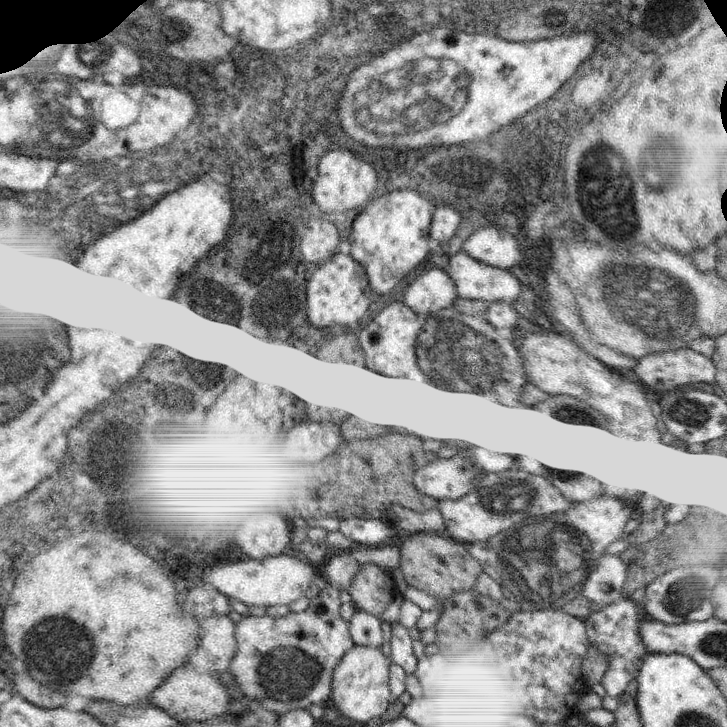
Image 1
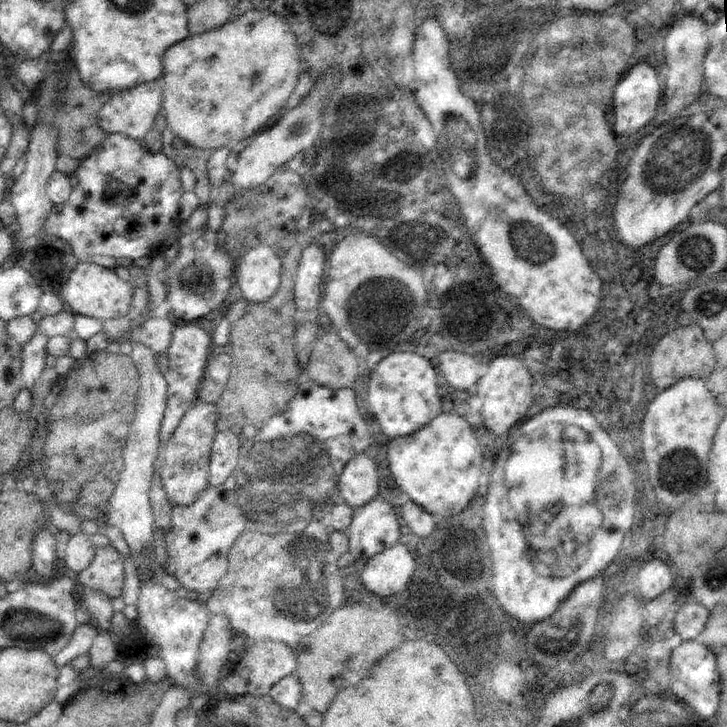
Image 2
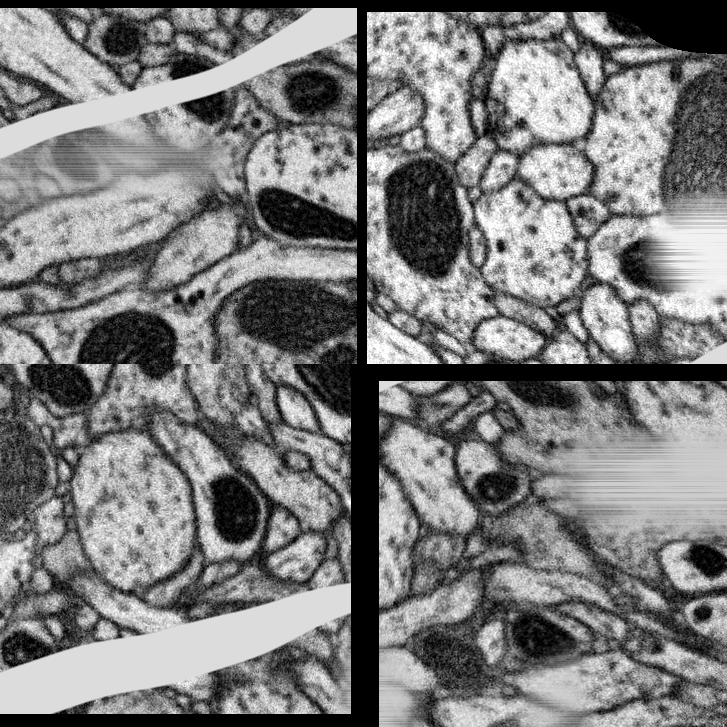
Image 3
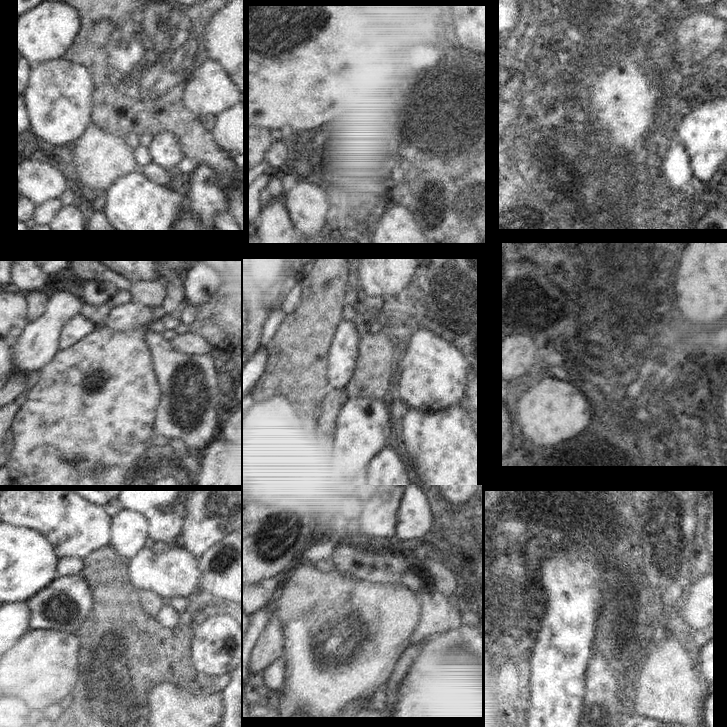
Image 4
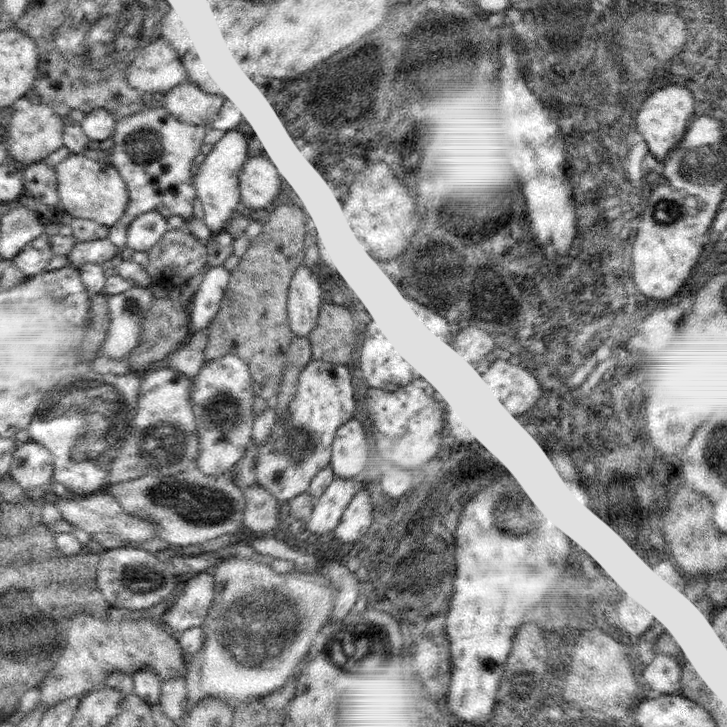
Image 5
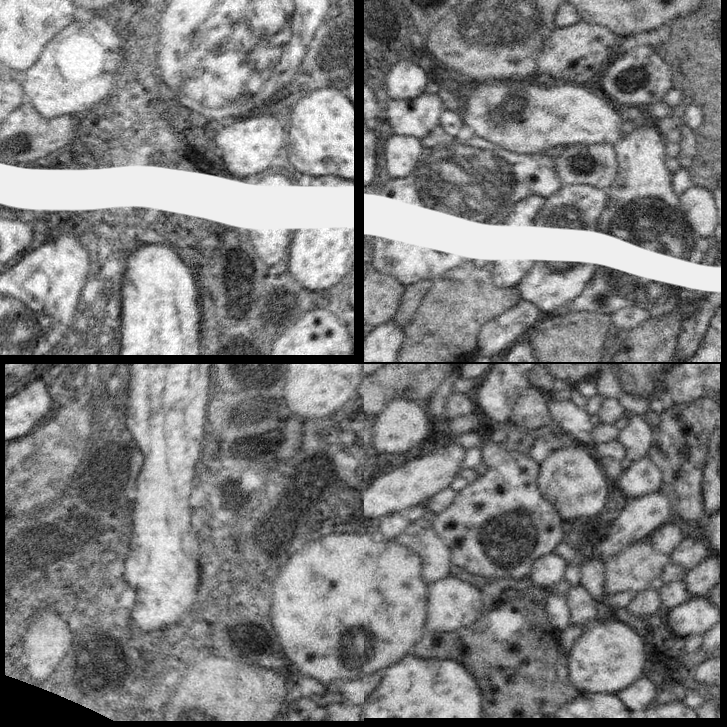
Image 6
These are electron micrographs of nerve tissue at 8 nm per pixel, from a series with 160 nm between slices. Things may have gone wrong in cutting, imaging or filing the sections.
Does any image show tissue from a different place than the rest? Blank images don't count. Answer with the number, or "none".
3

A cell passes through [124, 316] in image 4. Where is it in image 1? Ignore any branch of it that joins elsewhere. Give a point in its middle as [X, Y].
[401, 642]

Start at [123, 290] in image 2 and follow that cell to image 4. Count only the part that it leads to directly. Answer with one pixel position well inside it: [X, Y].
[145, 212]

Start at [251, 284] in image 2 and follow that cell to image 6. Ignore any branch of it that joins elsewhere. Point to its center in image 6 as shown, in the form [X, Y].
[401, 424]

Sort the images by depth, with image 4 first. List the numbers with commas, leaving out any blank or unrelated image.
4, 5, 1, 6, 2

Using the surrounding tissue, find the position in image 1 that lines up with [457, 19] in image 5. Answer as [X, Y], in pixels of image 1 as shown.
[75, 462]

